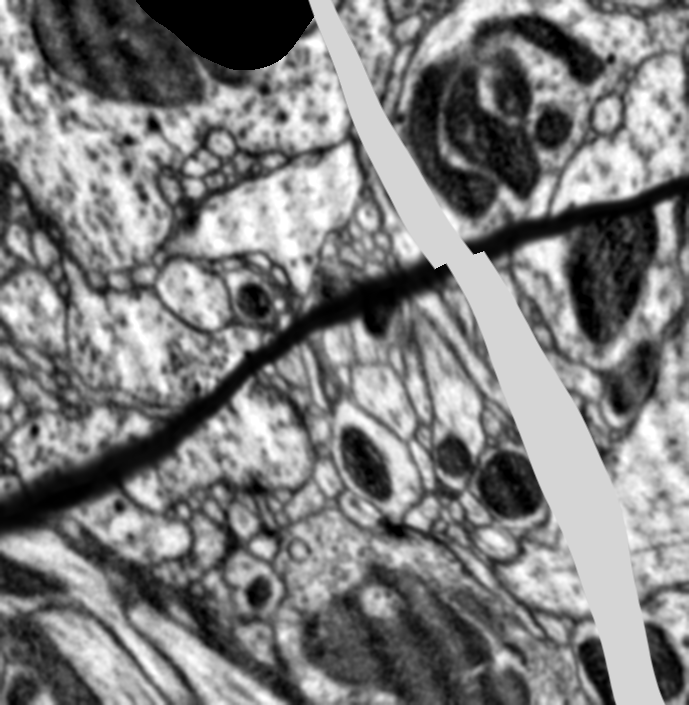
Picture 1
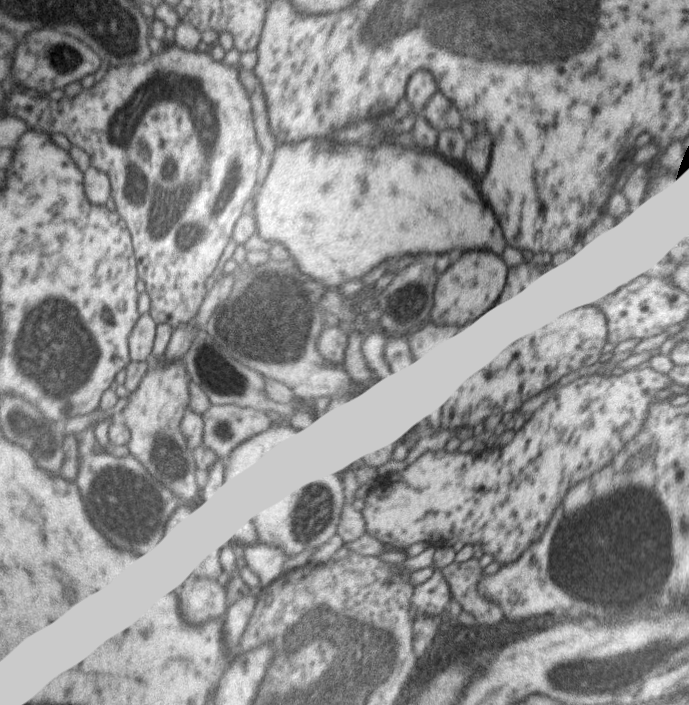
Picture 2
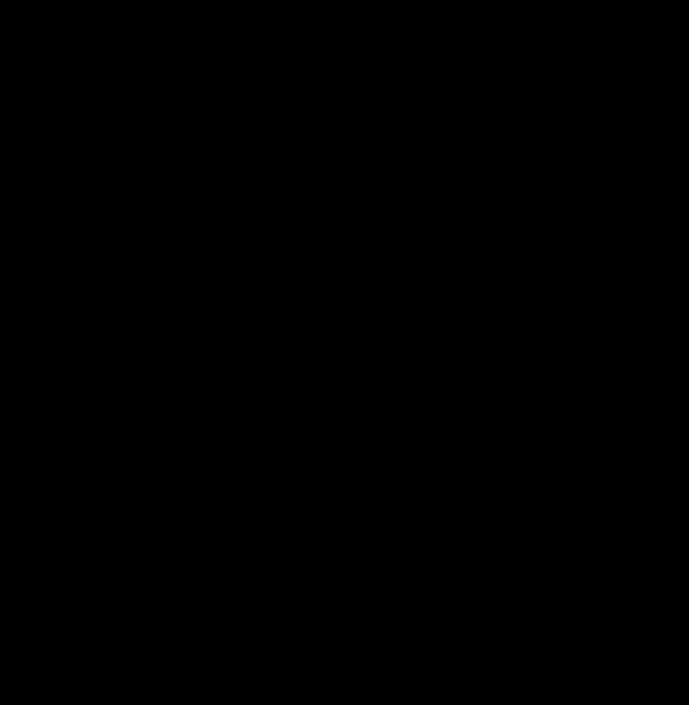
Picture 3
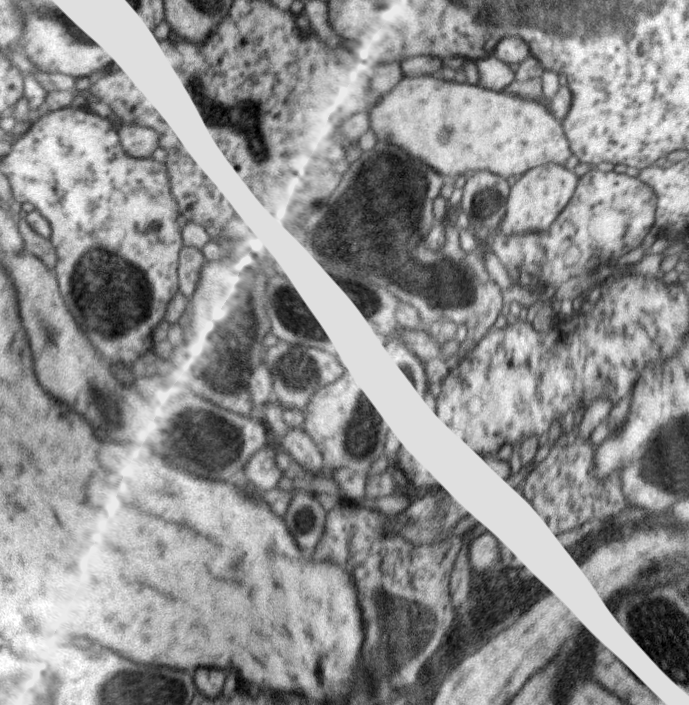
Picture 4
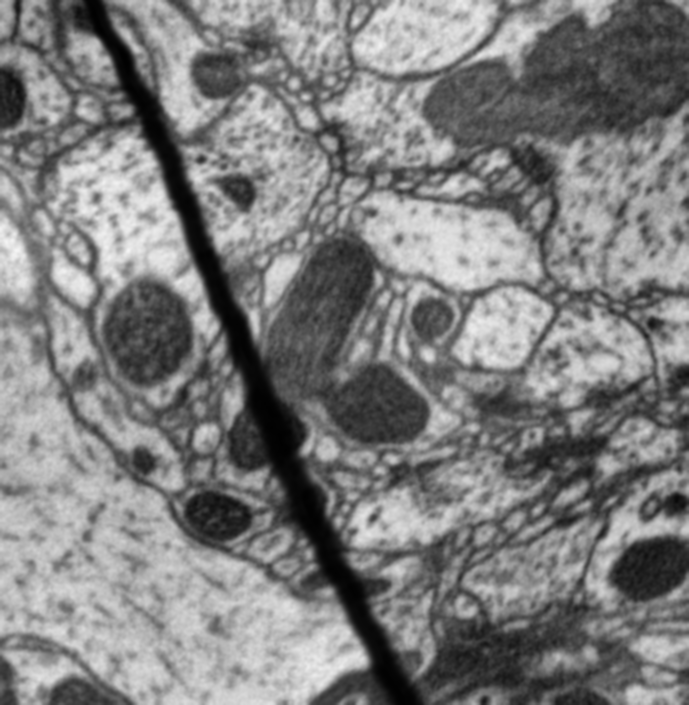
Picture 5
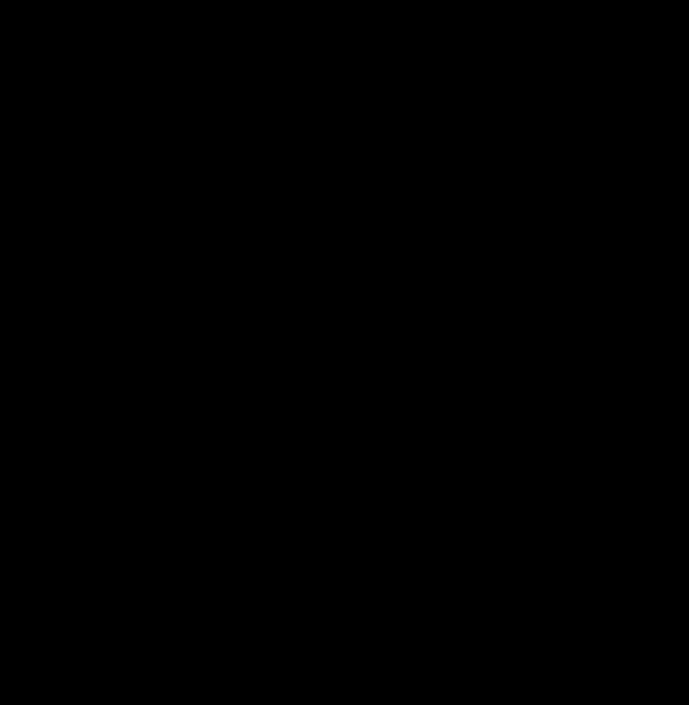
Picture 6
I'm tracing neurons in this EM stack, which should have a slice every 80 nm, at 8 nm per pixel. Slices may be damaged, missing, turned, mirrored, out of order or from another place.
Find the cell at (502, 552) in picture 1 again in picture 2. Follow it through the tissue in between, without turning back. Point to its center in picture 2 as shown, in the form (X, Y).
(205, 600)

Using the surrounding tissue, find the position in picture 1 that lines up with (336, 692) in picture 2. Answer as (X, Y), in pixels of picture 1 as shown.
(365, 648)

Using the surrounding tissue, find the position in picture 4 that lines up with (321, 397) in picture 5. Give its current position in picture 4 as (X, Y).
(400, 272)

